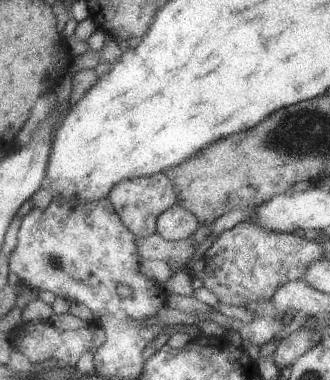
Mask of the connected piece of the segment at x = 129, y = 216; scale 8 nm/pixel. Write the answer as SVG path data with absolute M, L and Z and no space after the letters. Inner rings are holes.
M156 173L132 178L132 180L120 180L120 183L112 188L110 198L127 228L138 238L146 238L158 231L159 216L177 203L178 196L176 196L175 185L172 181L168 180L165 174Z

